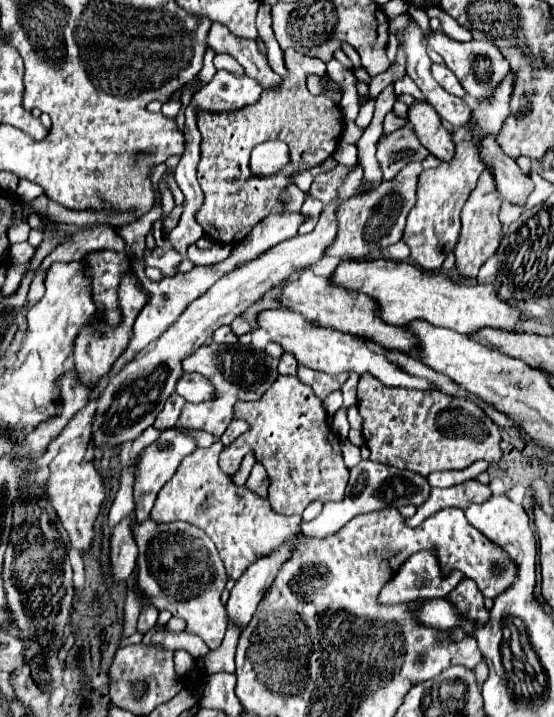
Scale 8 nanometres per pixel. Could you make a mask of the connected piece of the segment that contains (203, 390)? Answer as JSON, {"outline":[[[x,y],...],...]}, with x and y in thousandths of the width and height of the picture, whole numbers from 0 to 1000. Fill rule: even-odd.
{"outline":[[[330,520],[330,526],[319,534],[319,548],[345,562],[366,562],[388,556],[384,534],[377,534],[377,529],[356,520]]]}

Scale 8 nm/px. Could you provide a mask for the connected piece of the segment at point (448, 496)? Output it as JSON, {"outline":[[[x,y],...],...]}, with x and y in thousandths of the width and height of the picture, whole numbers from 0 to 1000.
{"outline":[[[857,668],[850,671],[839,671],[825,679],[810,681],[780,681],[774,696],[753,707],[751,717],[738,724],[731,725],[731,731],[742,736],[749,736],[767,724],[803,710],[803,707],[829,707],[829,710],[839,710],[847,707],[850,702],[872,702],[886,693],[886,685],[883,685],[883,676],[872,676],[872,674],[861,674]]]}

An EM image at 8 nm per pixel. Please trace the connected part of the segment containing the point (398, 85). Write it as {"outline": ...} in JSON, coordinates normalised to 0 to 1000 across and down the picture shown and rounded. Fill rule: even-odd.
{"outline":[[[731,105],[727,110],[711,116],[711,127],[715,132],[736,131],[747,137],[760,135],[762,141],[769,139],[764,130],[736,105]]]}

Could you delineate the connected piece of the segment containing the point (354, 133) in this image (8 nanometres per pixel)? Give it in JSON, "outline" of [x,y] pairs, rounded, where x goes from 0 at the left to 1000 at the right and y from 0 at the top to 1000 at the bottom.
{"outline":[[[623,166],[623,177],[619,177],[619,197],[634,199],[634,202],[644,202],[648,191],[655,188],[655,180],[641,174],[641,166]]]}

